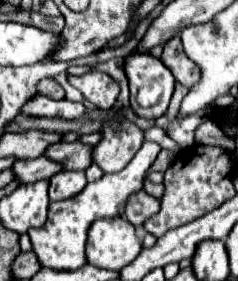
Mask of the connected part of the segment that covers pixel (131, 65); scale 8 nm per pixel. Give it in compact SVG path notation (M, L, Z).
M131 54L125 58L125 74L131 88L131 110L141 118L161 118L175 86L167 66L151 54Z

